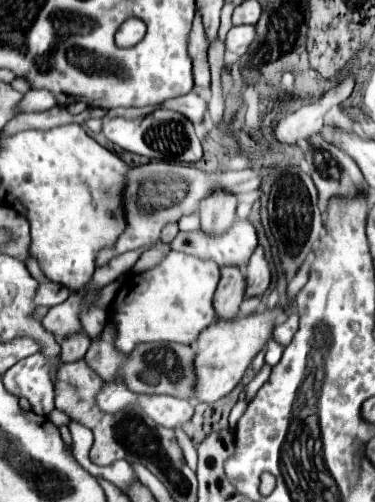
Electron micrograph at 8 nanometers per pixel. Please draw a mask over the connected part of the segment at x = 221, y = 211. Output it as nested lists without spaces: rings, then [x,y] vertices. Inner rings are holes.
[[[214,193],[200,205],[202,231],[208,235],[224,233],[232,227],[236,217],[236,197],[230,193]]]

